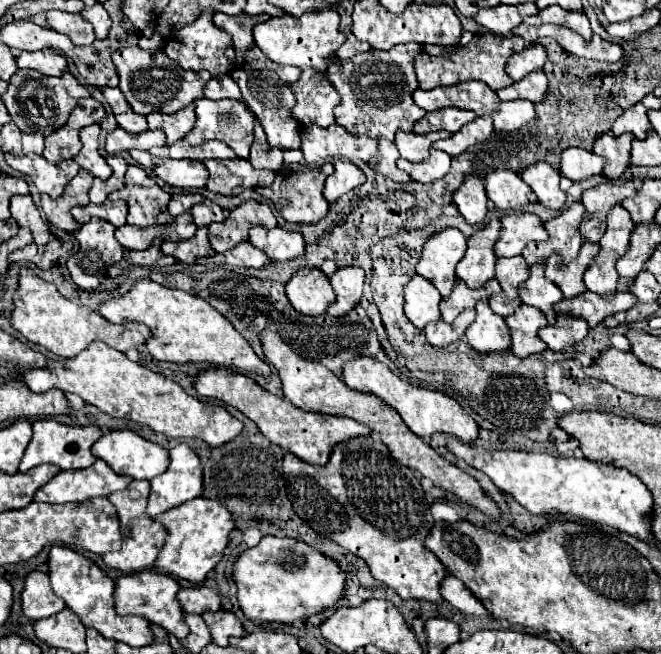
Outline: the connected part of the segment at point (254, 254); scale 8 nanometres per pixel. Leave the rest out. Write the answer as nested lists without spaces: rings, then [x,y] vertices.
[[[248,241],[244,245],[238,245],[238,249],[232,249],[232,253],[224,253],[224,257],[228,265],[246,267],[246,269],[262,269],[268,263],[264,253],[260,253],[260,249],[256,249]]]

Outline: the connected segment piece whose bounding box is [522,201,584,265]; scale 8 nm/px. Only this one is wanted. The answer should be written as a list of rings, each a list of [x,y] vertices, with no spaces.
[[[572,203],[572,207],[558,217],[550,219],[544,223],[548,231],[548,239],[544,243],[530,243],[524,251],[522,257],[526,259],[528,265],[536,265],[540,259],[548,259],[552,255],[558,255],[562,259],[562,265],[568,265],[578,257],[578,251],[582,247],[578,225],[584,217],[584,205]]]

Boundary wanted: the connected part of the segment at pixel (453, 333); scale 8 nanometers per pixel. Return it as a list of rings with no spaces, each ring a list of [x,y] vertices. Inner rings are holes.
[[[470,309],[468,313],[460,313],[460,317],[456,317],[454,325],[446,325],[442,319],[438,323],[434,323],[434,325],[426,325],[424,327],[426,341],[432,347],[446,347],[450,343],[456,343],[458,339],[464,337],[464,333],[472,325],[474,317],[476,317],[476,311]]]

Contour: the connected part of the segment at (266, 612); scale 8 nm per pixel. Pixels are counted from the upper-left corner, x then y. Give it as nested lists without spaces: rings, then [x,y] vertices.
[[[266,535],[256,547],[246,549],[236,559],[232,577],[238,587],[238,603],[240,603],[242,613],[250,621],[260,621],[260,623],[270,623],[270,621],[292,623],[294,619],[306,619],[314,613],[322,613],[324,609],[334,607],[336,601],[342,597],[344,579],[346,579],[344,571],[330,557],[320,555],[318,551],[314,551],[302,541],[288,539],[288,537],[274,537],[274,535]]]

